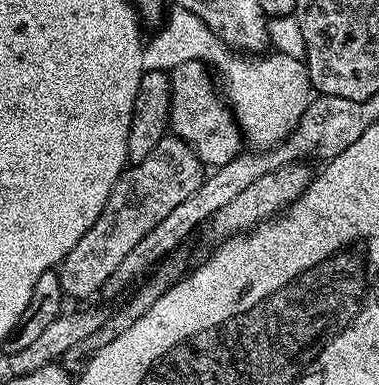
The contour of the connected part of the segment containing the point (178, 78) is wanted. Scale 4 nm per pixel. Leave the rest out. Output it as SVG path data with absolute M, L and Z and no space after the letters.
M187 60L171 69L168 126L171 135L188 144L205 166L228 163L242 151L240 126L222 99L209 65L202 60Z

